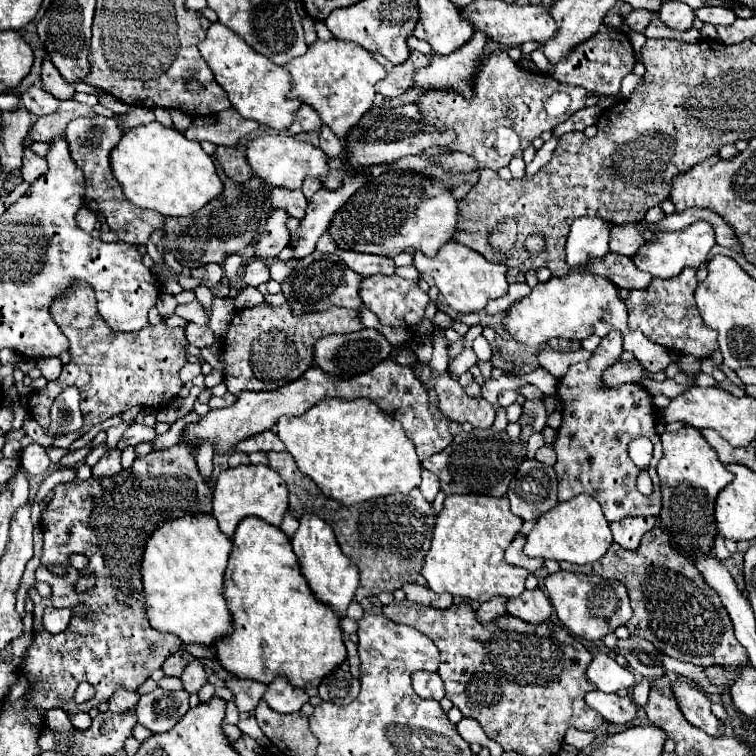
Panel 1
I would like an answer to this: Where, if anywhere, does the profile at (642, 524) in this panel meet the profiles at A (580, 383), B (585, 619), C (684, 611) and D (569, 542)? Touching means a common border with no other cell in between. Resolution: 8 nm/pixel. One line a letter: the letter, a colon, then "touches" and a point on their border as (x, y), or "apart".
A: touches (634, 516)
B: apart
C: touches (639, 542)
D: touches (611, 532)

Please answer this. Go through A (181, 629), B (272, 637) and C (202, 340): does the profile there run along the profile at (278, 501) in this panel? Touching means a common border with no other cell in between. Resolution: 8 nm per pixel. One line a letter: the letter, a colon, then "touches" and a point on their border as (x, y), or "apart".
A: touches (219, 528)
B: touches (255, 517)
C: apart

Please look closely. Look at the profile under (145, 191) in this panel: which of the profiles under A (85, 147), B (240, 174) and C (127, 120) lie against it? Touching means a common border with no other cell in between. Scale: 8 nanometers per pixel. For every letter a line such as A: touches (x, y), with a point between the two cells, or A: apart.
A: touches (122, 187)
B: touches (216, 162)
C: touches (139, 124)

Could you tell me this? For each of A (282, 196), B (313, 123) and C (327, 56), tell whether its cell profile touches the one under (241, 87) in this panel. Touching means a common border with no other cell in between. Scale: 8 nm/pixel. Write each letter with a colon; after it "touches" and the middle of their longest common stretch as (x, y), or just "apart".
A: apart
B: touches (294, 117)
C: touches (291, 86)

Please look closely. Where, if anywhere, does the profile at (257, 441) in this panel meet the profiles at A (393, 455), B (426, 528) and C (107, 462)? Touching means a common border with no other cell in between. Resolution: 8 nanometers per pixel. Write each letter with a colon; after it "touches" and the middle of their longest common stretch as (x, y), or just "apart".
A: touches (281, 440)
B: touches (275, 451)
C: apart

